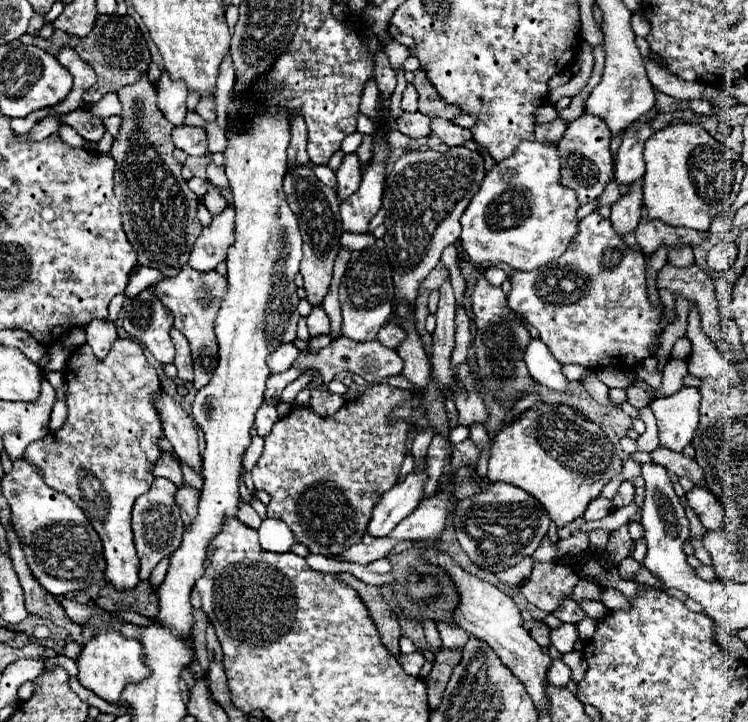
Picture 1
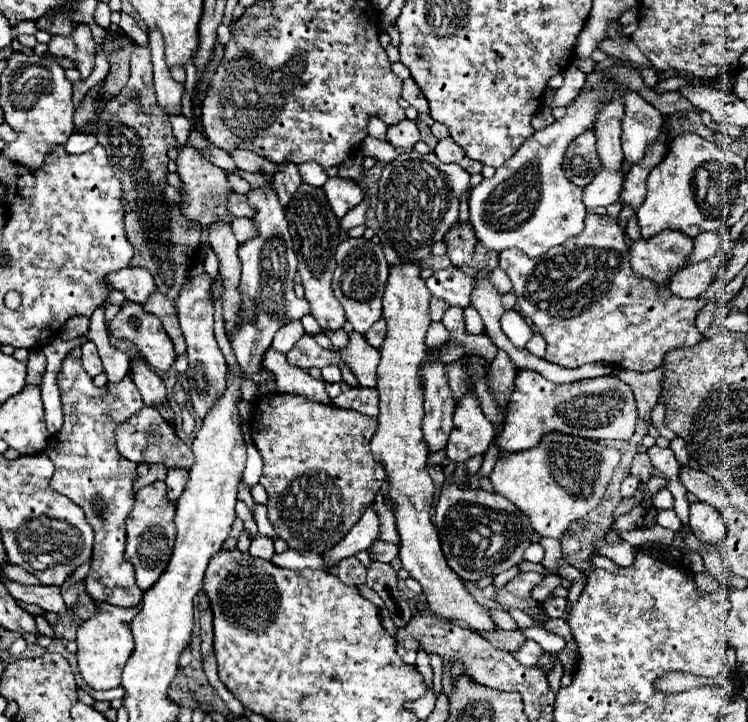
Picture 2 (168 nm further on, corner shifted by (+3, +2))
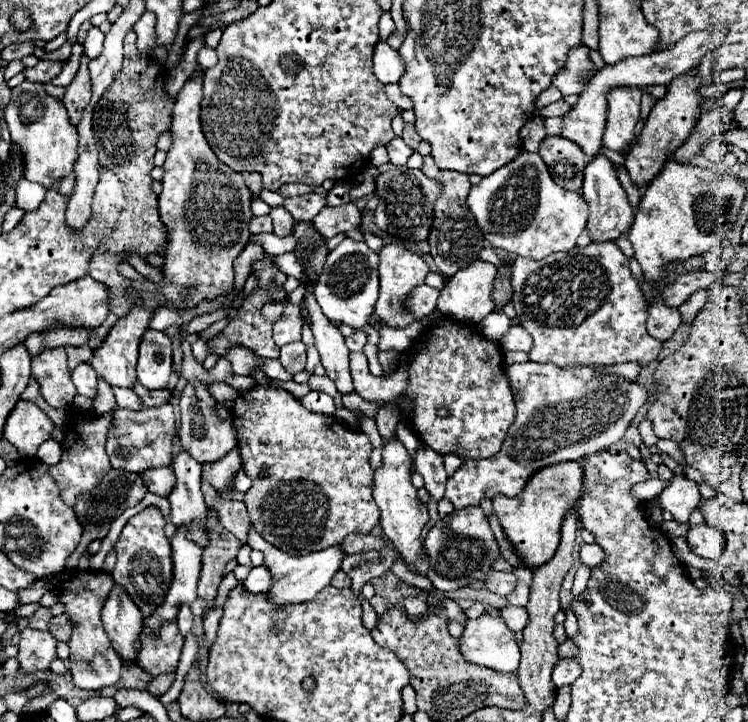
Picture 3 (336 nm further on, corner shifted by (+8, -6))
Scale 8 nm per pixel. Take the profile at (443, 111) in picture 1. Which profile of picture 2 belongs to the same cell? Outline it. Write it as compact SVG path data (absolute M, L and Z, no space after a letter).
M413 78L403 80L403 88L401 88L401 98L407 100L413 108L417 108L417 112L429 112L427 110L427 100L423 98L419 86L415 86Z

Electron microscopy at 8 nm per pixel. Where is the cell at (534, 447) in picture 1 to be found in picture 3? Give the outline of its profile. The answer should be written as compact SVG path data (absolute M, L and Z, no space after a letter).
M558 462L554 466L538 470L538 474L532 474L530 482L526 482L518 498L502 498L500 494L498 498L492 498L494 512L498 514L504 532L508 534L508 538L516 546L516 552L530 568L542 566L554 556L560 542L562 522L570 510L578 508L578 496L582 496L582 486L582 462Z

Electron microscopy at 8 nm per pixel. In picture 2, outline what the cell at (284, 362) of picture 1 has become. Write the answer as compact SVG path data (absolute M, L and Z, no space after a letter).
M291 320L291 322L283 324L283 326L279 328L279 332L275 334L275 338L273 338L273 348L279 350L279 352L283 352L283 354L287 354L287 352L291 350L291 346L293 346L303 334L305 334L305 330L303 330L301 320Z

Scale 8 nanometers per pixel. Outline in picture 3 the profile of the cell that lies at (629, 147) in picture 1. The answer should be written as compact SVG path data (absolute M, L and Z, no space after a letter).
M640 88L610 90L606 120L602 146L622 154L634 140L634 126L640 120Z

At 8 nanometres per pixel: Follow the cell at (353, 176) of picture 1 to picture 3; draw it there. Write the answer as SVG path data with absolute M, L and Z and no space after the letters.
M354 202L342 204L342 206L324 206L316 216L314 216L314 226L324 238L332 238L340 232L348 230L358 230L358 218L360 210L356 208Z

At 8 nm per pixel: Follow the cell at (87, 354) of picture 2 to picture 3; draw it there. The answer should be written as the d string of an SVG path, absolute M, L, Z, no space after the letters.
M80 362L74 370L72 370L72 382L78 390L78 394L94 398L96 396L96 372L88 362Z

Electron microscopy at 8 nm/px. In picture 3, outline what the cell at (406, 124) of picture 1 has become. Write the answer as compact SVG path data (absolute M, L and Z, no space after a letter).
M396 136L388 146L388 156L390 156L390 162L394 164L394 166L404 166L406 162L408 162L408 158L410 158L410 154L414 152L400 136Z

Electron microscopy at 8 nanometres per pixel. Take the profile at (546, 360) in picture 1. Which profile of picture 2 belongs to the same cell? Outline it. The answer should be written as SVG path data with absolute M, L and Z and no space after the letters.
M505 310L503 316L501 316L501 320L499 320L499 324L501 324L503 334L505 334L515 346L519 346L519 348L525 348L527 340L529 340L531 334L533 334L533 330L525 324L523 316L521 316L517 310Z

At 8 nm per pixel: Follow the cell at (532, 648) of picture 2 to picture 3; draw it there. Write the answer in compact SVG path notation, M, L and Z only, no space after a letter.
M488 614L466 622L460 650L466 660L498 672L516 672L520 664L520 646L516 638L506 640L504 620Z

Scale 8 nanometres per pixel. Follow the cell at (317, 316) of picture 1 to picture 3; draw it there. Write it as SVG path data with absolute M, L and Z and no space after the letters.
M350 352L350 370L354 380L354 390L364 400L394 400L408 384L408 366L400 366L394 376L374 376L368 368L368 360L362 352Z

